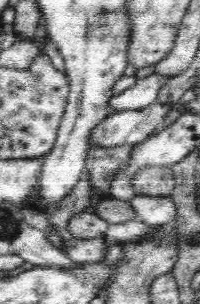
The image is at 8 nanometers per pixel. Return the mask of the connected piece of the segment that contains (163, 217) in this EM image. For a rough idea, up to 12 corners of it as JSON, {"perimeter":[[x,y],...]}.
{"perimeter":[[139,194],[131,201],[137,218],[172,223],[178,210],[172,194]]}

